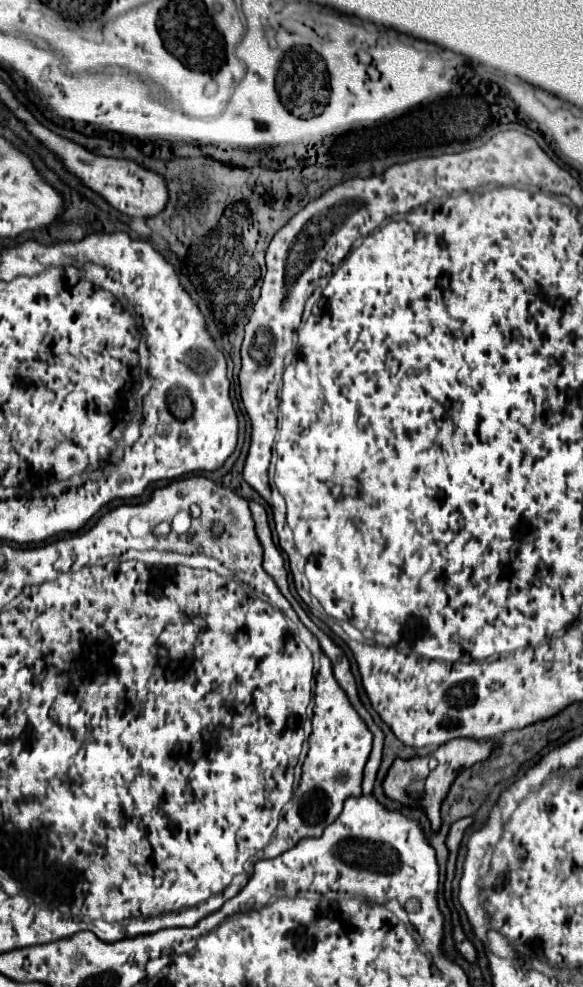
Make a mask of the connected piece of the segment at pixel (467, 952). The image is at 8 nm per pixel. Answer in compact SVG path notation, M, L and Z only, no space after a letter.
M460 941L460 943L456 943L456 951L466 959L466 961L474 961L476 959L476 949L474 949L474 945L470 943L470 941Z

